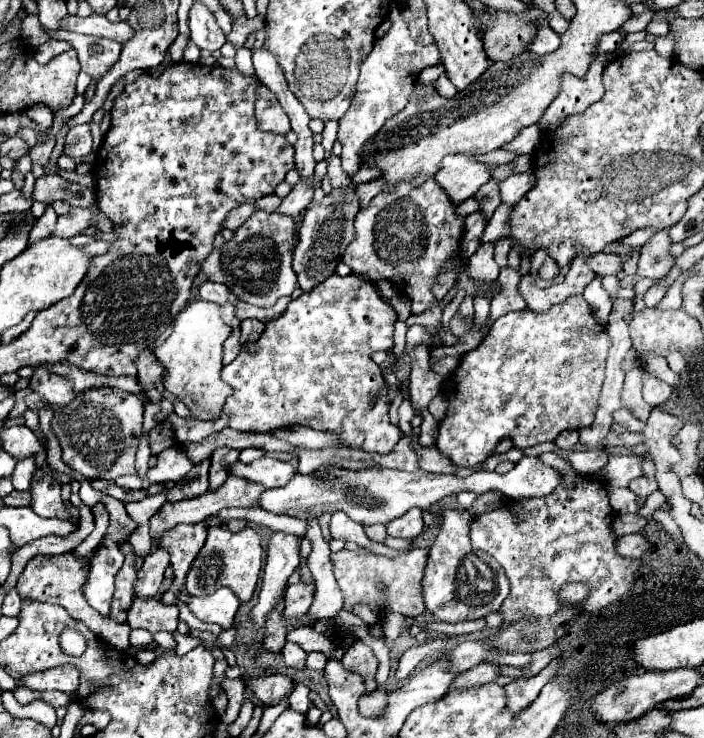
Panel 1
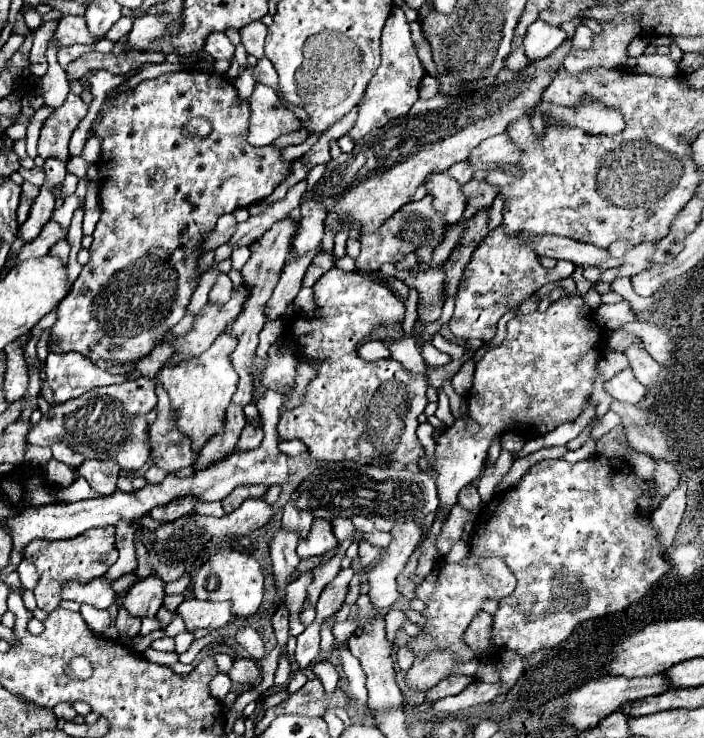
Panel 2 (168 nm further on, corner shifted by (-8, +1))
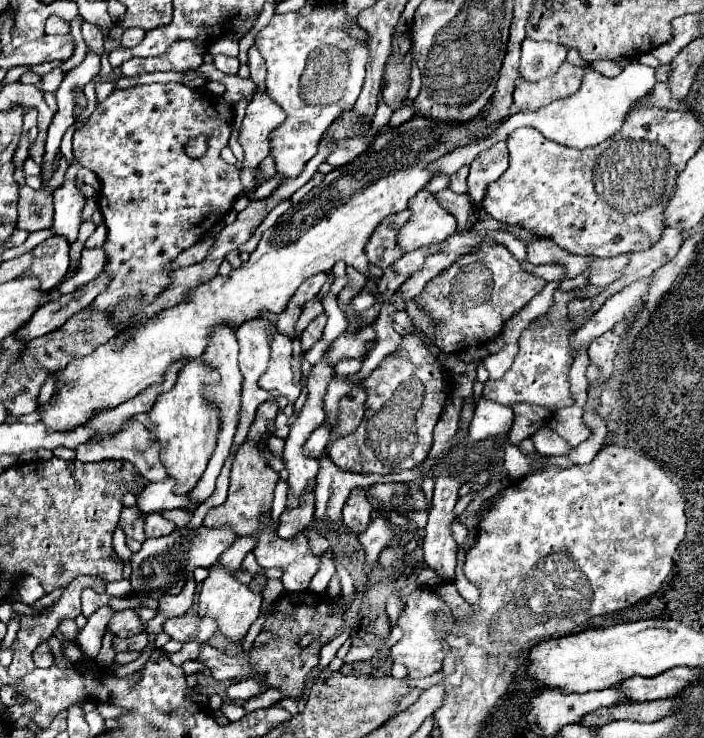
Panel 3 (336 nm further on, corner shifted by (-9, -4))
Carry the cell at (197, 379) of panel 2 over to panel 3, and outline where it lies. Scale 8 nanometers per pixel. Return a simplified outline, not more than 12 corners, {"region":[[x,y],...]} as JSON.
{"region":[[188,361],[148,413],[176,495],[216,447],[218,409],[200,395],[218,371]]}

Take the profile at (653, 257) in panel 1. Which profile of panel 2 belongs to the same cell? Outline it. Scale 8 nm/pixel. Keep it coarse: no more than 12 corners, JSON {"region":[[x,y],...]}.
{"region":[[653,242],[633,246],[623,258],[619,276],[649,270]]}

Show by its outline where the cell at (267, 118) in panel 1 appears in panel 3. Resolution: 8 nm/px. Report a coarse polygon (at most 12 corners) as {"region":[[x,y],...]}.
{"region":[[254,93],[238,127],[244,147],[237,213],[250,203],[255,171],[270,153],[268,135],[284,111],[266,93]]}

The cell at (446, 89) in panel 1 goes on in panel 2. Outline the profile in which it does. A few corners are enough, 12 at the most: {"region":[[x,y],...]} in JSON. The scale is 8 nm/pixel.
{"region":[[425,72],[419,84],[419,97],[437,94],[438,81]]}

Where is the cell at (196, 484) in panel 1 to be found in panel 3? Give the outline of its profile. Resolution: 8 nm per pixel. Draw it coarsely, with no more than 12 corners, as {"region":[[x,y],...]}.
{"region":[[158,513],[146,515],[146,537],[170,535],[176,525]]}

